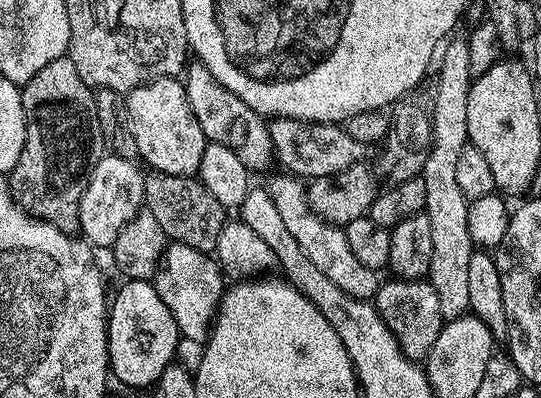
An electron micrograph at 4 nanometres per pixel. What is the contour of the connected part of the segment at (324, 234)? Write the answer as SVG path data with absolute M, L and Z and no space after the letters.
M287 173L279 174L269 182L267 181L266 188L270 197L273 198L275 208L279 210L279 215L286 221L291 236L298 241L302 253L306 253L307 260L323 276L330 277L330 280L334 281L343 292L354 298L375 300L376 291L382 282L381 276L374 269L366 269L366 265L362 265L362 261L358 261L358 257L354 257L354 252L350 249L350 241L346 241L344 227L328 223L322 217L314 214L308 204L308 192L305 184L297 176Z

